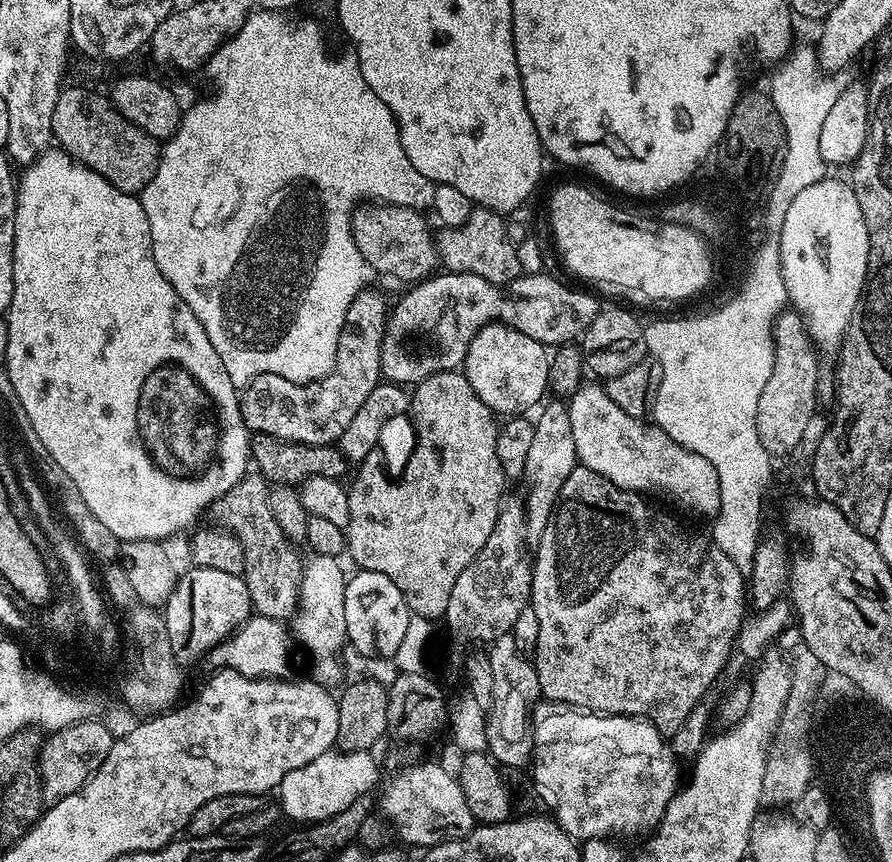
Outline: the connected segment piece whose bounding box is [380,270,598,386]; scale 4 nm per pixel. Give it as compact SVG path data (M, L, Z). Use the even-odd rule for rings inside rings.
M444 270L413 283L409 287L412 289L396 305L391 305L384 321L384 337L380 342L380 370L383 379L401 386L415 386L428 376L459 369L478 330L493 322L509 324L514 330L545 346L571 344L583 337L598 311L595 298L588 292L567 288L562 281L544 275L521 274L509 284L501 286L486 278L478 278L478 274Z

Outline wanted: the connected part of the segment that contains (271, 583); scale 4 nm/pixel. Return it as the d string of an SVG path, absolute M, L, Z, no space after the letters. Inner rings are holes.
M249 471L231 491L227 492L221 500L216 501L214 505L214 513L216 512L215 523L224 531L233 532L238 540L242 542L244 553L248 555L243 577L248 583L253 609L259 615L271 620L288 622L295 617L300 608L300 583L304 577L305 561L300 560L300 552L296 549L299 547L285 534L282 526L278 526L278 518L274 518L274 514L270 511L269 487L268 481L259 472Z

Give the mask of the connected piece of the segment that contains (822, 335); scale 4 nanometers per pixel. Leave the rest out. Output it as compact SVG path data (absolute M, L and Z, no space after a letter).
M825 178L814 180L810 186L806 186L806 190L802 190L798 198L790 202L778 239L787 303L804 319L808 337L815 344L817 353L835 357L844 344L848 323L864 293L864 282L868 279L870 240L851 183L844 181L843 184L840 180Z

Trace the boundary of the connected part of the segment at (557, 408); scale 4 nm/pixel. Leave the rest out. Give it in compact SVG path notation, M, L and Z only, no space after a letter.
M552 398L539 409L539 412L540 417L535 417L534 420L534 439L530 445L526 470L522 477L523 483L532 484L524 496L524 529L528 532L527 543L532 546L539 544L546 530L546 522L556 509L556 499L562 490L562 482L570 478L570 470L578 467L574 430L570 430L567 403L563 399Z

